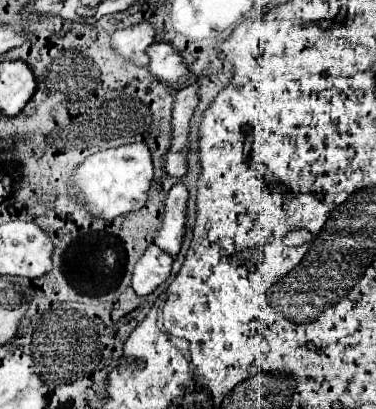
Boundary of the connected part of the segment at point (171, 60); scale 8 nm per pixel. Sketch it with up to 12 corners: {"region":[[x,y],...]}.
{"region":[[167,43],[147,47],[149,73],[177,85],[187,73],[181,55]]}

